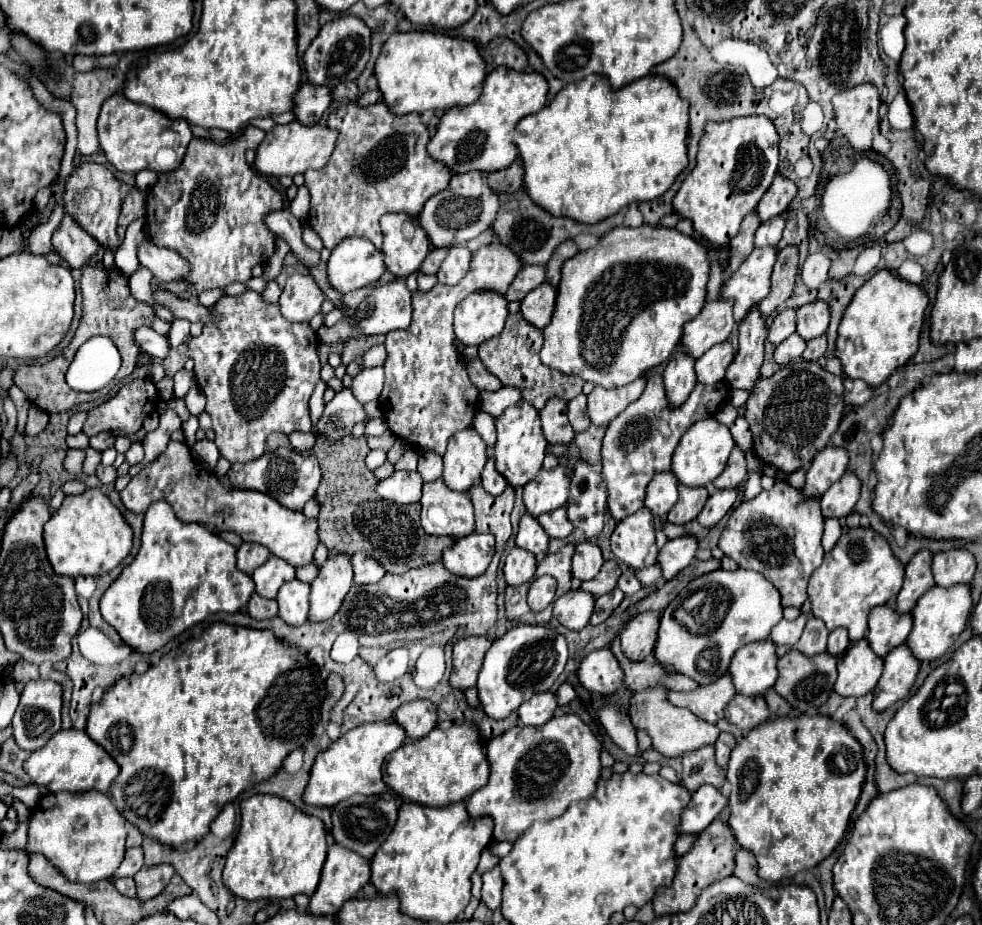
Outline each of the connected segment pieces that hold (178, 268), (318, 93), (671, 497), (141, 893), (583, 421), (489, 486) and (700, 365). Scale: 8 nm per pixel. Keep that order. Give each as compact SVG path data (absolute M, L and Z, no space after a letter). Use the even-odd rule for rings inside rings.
M144 240L138 246L138 260L142 266L152 270L154 278L160 280L180 280L188 272L188 264L178 256L176 252L170 252L170 248L160 248L152 244L150 240Z
M302 84L300 90L294 94L294 116L296 122L304 126L314 126L324 110L332 104L330 88L318 88L316 84Z
M664 472L654 476L654 480L646 488L644 506L652 512L654 518L662 518L670 512L678 498L678 480L672 472Z
M160 864L160 866L152 866L152 868L142 868L134 880L136 880L136 888L138 888L138 898L140 900L150 900L154 896L158 896L166 884L170 882L174 874L174 866L172 864Z
M580 394L568 402L568 418L574 432L584 432L590 426L590 418L586 412L586 396Z
M490 458L488 460L488 464L486 464L486 468L484 468L484 472L482 472L482 486L484 486L484 490L488 492L488 494L492 494L492 496L498 496L498 494L502 494L504 490L506 490L506 478L494 468L494 460Z
M722 342L710 348L696 360L696 380L706 386L714 386L724 380L724 374L732 362L732 344Z

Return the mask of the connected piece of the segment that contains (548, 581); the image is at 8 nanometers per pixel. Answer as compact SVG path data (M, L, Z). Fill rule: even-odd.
M542 576L530 584L528 606L532 612L542 612L550 602L554 602L556 580L552 576Z

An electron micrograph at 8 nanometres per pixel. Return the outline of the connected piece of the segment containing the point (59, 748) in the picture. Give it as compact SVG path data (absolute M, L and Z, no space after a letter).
M76 728L60 730L48 740L46 746L34 750L24 762L24 770L34 784L46 786L50 792L98 790L106 794L112 780L118 776L118 766L114 764L110 754L102 746L94 744L84 730L76 730Z

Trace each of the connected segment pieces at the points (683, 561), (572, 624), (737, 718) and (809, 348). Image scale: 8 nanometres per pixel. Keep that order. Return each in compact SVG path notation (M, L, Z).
M680 536L668 540L666 546L658 552L656 564L662 568L662 578L672 580L682 568L686 568L698 550L698 540L694 536Z
M576 590L566 592L554 602L554 620L568 630L582 630L594 610L594 596L588 592Z
M736 694L726 706L726 720L742 728L744 732L756 728L768 718L770 718L770 710L766 708L766 700L762 696Z
M818 336L810 342L806 342L806 350L804 350L802 358L804 360L818 360L824 356L824 352L826 352L826 336Z

